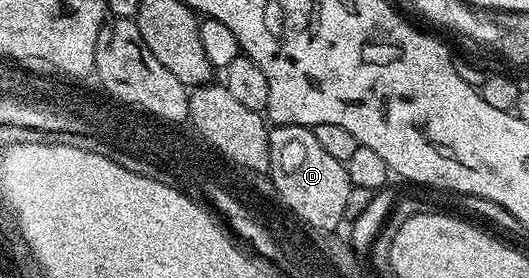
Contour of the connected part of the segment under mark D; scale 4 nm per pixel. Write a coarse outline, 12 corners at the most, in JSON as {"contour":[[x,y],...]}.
{"contour":[[273,126],[267,172],[304,219],[335,232],[353,186],[306,127]]}

